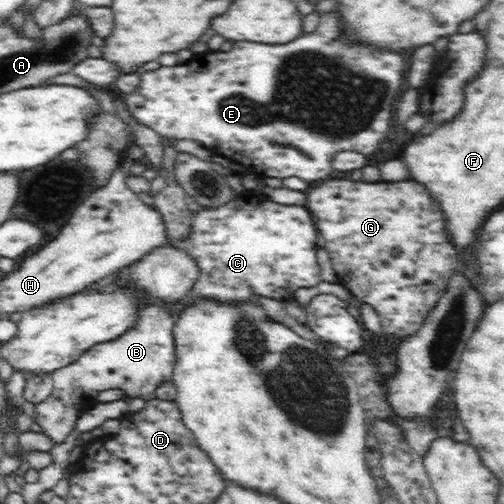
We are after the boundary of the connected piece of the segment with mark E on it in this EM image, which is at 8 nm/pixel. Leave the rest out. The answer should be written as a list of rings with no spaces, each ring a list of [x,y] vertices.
[[[336,11],[320,16],[320,25],[314,34],[302,35],[289,44],[267,45],[260,42],[236,41],[233,49],[225,53],[228,58],[220,60],[218,64],[216,62],[194,60],[192,55],[186,54],[177,65],[160,65],[156,70],[138,72],[141,84],[133,93],[126,93],[124,103],[138,122],[146,124],[162,136],[174,136],[176,141],[182,139],[198,141],[213,154],[222,155],[263,178],[283,179],[297,176],[310,185],[324,181],[332,174],[332,160],[334,160],[336,154],[353,151],[368,156],[370,152],[376,152],[382,138],[388,136],[388,130],[390,130],[390,124],[392,124],[392,104],[396,102],[396,98],[402,90],[402,76],[406,76],[406,60],[404,60],[402,54],[392,54],[392,51],[388,51],[388,49],[377,48],[372,44],[370,46],[360,46],[357,45],[357,40],[347,40],[341,29],[341,16]]]

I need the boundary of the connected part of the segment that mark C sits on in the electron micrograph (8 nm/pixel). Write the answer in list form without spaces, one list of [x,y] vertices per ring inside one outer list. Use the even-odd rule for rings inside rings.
[[[267,198],[262,201],[232,200],[218,208],[202,208],[191,215],[191,228],[185,239],[171,242],[187,252],[199,269],[192,290],[169,306],[174,317],[198,300],[238,300],[262,294],[268,298],[292,297],[296,288],[321,284],[314,241],[316,223],[309,210],[302,206],[284,206]],[[268,286],[272,286],[268,290]]]

